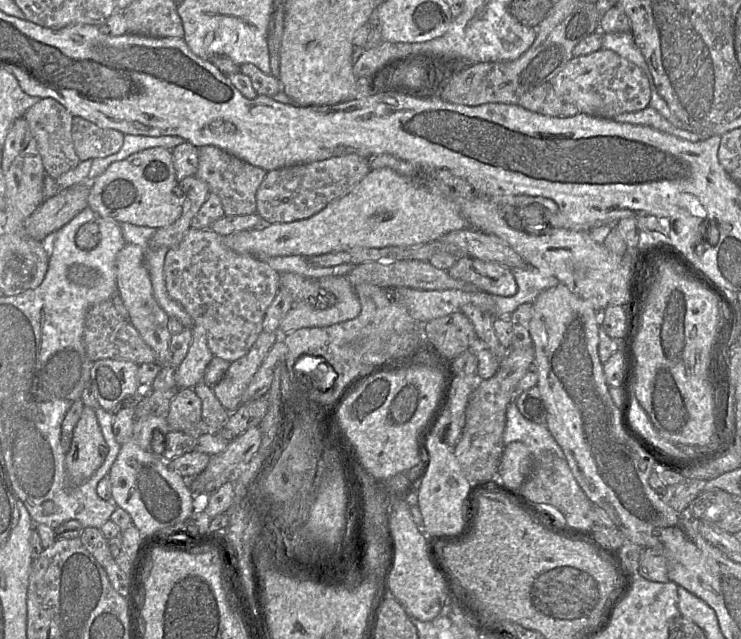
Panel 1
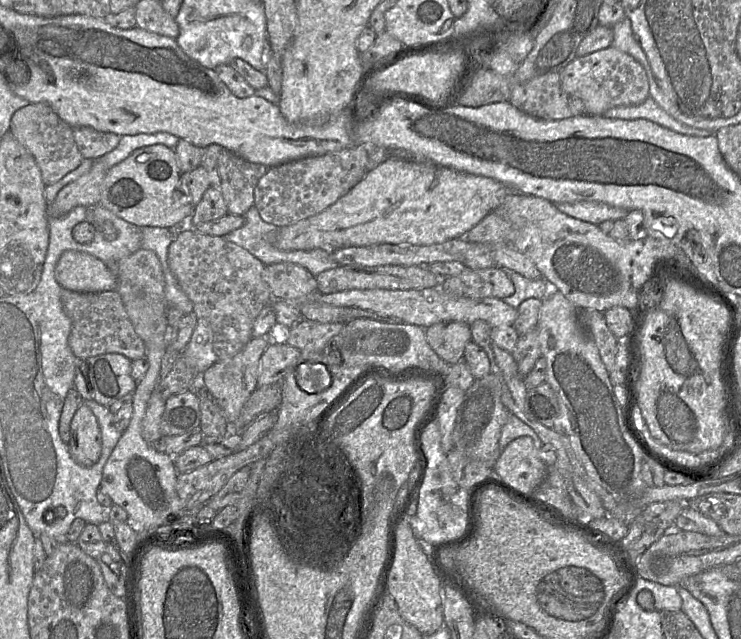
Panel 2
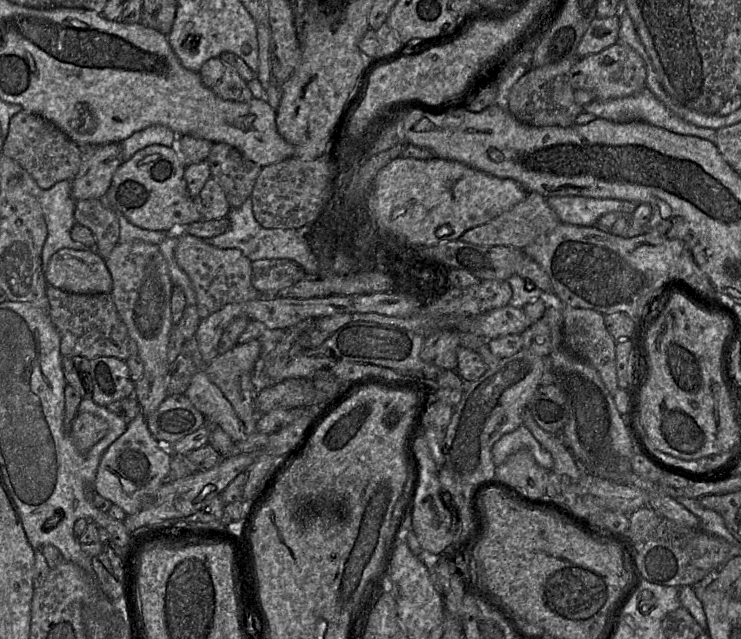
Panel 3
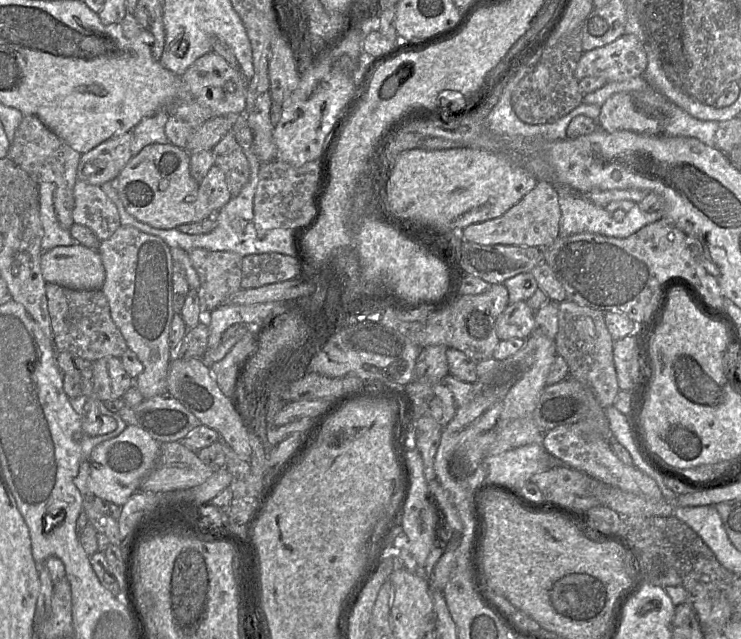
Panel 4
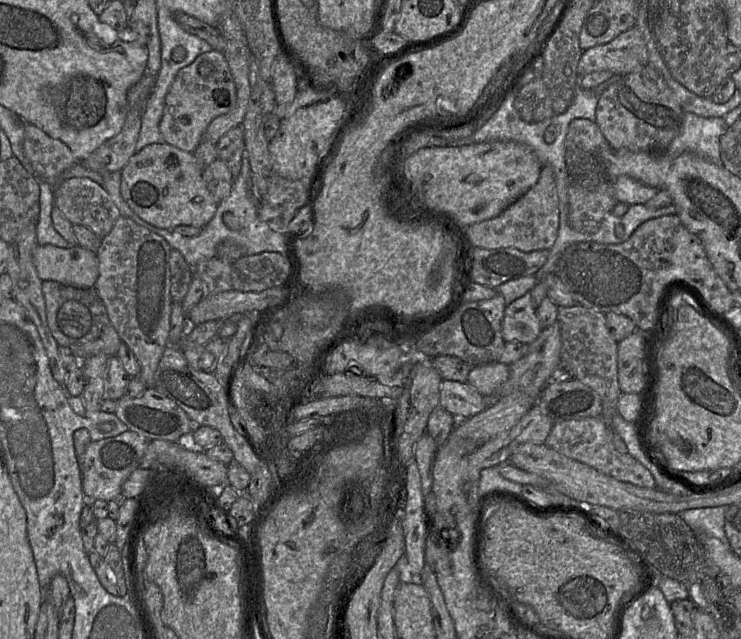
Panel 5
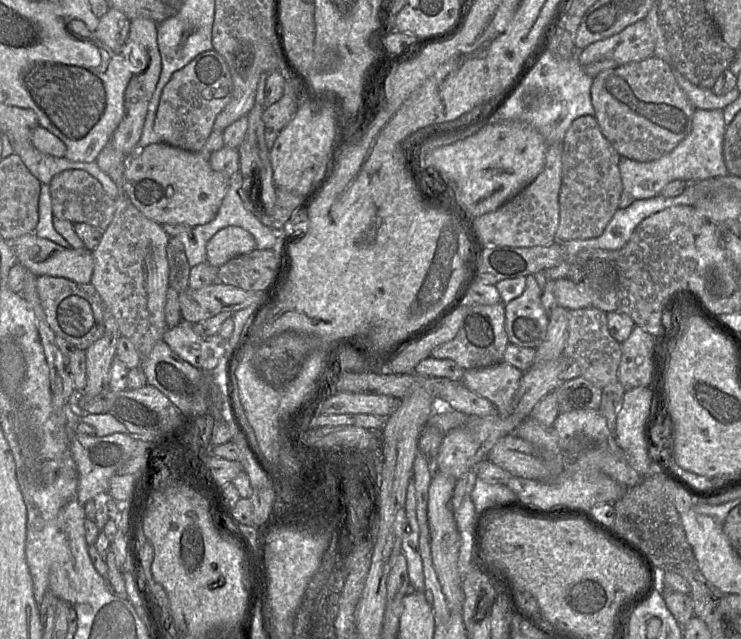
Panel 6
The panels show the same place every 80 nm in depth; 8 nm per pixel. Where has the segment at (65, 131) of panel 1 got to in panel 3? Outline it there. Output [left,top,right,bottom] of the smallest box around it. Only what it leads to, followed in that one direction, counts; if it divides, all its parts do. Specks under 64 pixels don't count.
[2,109,83,190]

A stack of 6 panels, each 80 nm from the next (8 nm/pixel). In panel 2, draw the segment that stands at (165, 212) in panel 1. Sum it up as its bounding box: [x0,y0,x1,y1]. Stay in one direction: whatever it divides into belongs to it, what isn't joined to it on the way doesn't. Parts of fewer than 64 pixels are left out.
[99,144,194,229]

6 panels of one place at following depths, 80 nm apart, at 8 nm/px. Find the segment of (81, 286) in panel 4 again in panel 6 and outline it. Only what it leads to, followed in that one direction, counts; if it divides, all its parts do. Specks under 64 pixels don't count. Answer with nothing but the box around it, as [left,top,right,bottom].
[7,233,94,284]

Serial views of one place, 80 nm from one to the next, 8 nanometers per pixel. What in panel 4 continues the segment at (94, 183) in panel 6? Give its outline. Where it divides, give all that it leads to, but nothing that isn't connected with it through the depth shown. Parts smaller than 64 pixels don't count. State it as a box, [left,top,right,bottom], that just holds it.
[73,180,121,241]

